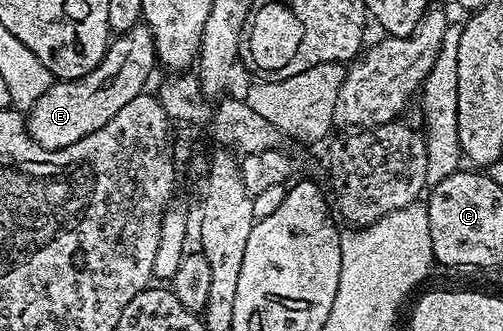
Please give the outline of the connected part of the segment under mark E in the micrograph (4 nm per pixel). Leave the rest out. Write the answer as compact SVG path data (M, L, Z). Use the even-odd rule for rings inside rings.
M138 22L126 32L114 35L95 70L78 80L53 82L33 107L28 109L29 137L44 148L62 148L99 130L99 126L109 122L127 102L131 102L131 98L146 91L145 83L156 64L155 42L145 23Z

